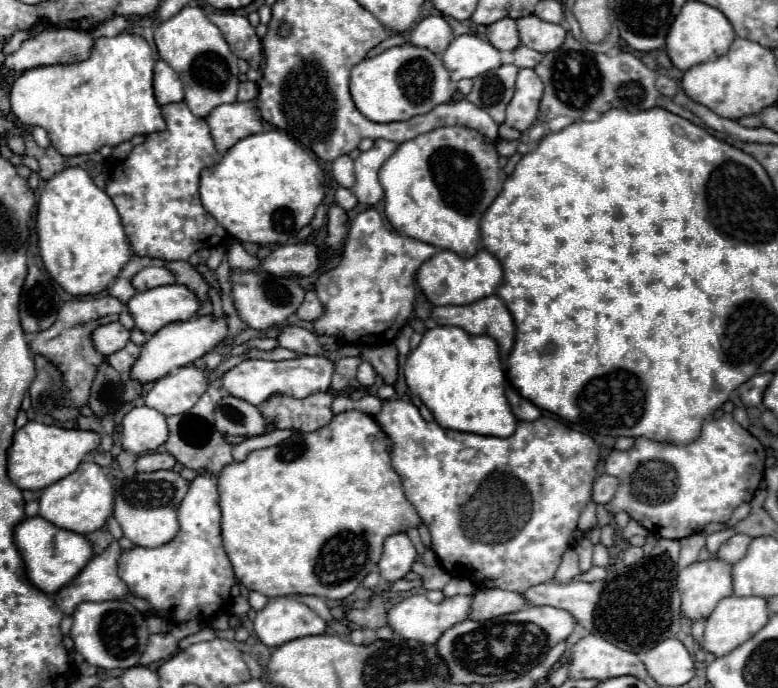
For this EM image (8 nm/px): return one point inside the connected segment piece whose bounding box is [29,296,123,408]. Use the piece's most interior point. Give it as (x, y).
(69, 339)

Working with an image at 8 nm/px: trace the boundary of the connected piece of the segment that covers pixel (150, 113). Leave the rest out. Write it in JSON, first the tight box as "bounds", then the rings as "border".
{"bounds":[11,32,165,156],"border":[[[121,32],[113,38],[97,38],[85,60],[71,64],[51,64],[25,70],[11,86],[11,110],[21,124],[41,126],[47,130],[51,144],[63,156],[91,154],[101,146],[117,146],[135,134],[149,134],[165,128],[161,108],[153,96],[153,52],[143,36]]]}

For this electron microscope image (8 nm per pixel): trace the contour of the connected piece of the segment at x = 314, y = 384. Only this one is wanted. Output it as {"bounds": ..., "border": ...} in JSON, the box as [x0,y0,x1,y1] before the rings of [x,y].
{"bounds":[221,356,335,406],"border":[[[299,356],[293,360],[281,360],[281,362],[267,362],[267,360],[243,360],[235,368],[231,368],[225,376],[221,386],[241,400],[247,400],[249,404],[261,406],[269,396],[283,394],[291,398],[307,398],[317,392],[327,392],[331,386],[331,376],[335,372],[333,360],[325,356]]]}

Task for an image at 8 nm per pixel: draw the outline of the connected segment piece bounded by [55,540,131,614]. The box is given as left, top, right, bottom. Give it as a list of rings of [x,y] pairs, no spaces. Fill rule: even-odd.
[[[113,540],[103,554],[93,556],[89,564],[79,572],[79,576],[59,590],[55,602],[63,610],[63,614],[73,614],[77,604],[85,600],[101,602],[131,596],[127,584],[117,576],[119,554],[119,542]]]

